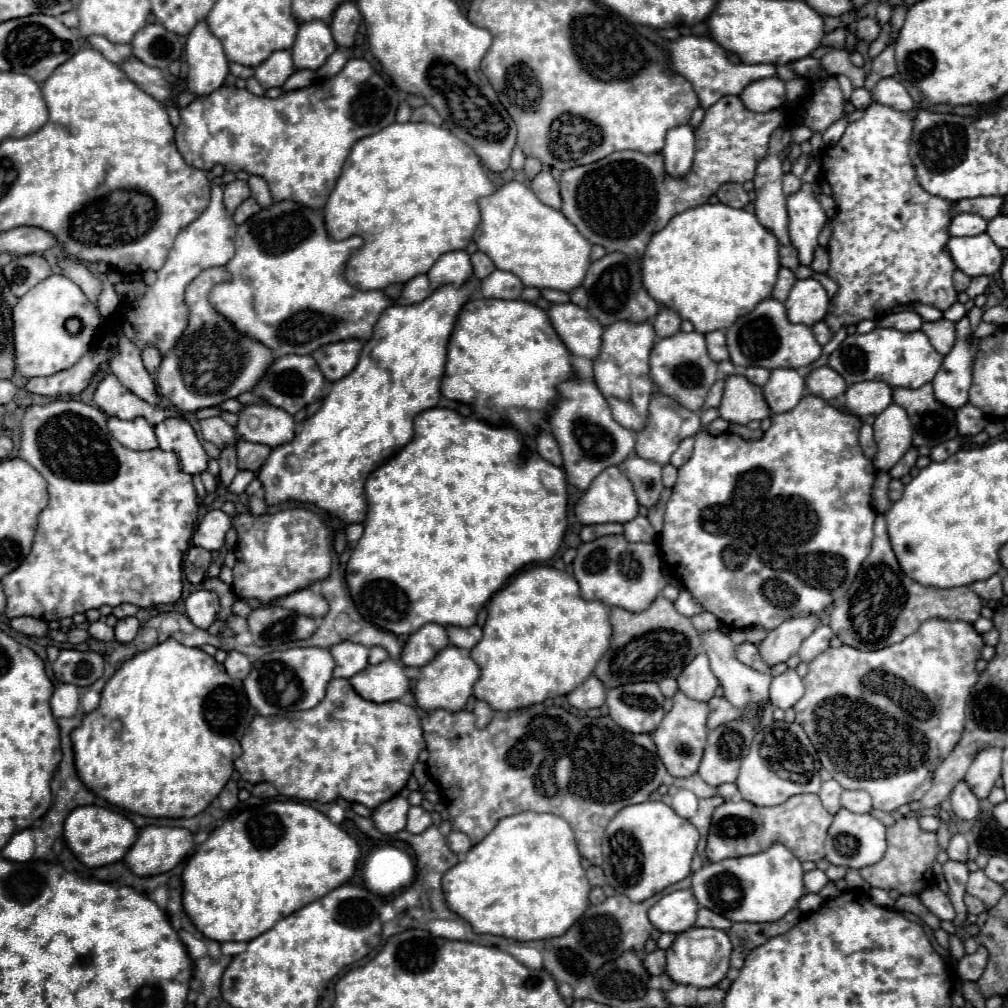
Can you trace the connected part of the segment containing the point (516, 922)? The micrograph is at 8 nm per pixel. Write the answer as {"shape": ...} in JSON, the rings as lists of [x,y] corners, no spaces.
{"shape":[[[522,811],[498,821],[490,835],[474,845],[466,857],[442,877],[442,889],[448,907],[470,921],[474,933],[502,935],[516,941],[552,939],[564,935],[588,907],[590,883],[580,863],[572,827],[554,813]]]}

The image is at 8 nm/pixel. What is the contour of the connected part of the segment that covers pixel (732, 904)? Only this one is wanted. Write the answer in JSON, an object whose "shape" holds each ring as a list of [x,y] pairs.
{"shape":[[[774,843],[768,851],[758,855],[704,863],[704,867],[692,875],[692,893],[700,907],[724,915],[730,921],[768,923],[778,921],[796,907],[798,899],[806,893],[802,877],[802,863],[782,843]]]}

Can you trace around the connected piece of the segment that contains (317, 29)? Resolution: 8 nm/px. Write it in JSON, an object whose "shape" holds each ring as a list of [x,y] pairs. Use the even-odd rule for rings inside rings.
{"shape":[[[308,21],[300,25],[296,43],[292,47],[292,59],[298,69],[316,71],[326,63],[326,59],[336,51],[336,41],[330,33],[328,23],[324,21]]]}

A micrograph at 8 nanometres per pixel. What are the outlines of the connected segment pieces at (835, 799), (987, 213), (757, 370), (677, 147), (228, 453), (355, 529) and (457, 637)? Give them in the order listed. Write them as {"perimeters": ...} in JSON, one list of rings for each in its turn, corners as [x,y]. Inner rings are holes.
{"perimeters":[[[[834,779],[822,783],[822,789],[820,789],[818,795],[820,795],[824,807],[826,807],[832,815],[840,809],[840,795],[842,795],[842,791],[844,791],[842,785],[840,785],[838,781],[834,781]]],[[[994,195],[994,197],[974,197],[974,199],[962,199],[962,201],[958,201],[956,205],[954,205],[954,213],[962,213],[962,211],[968,211],[968,213],[978,213],[978,215],[982,215],[984,219],[994,219],[998,213],[1000,213],[1000,209],[1002,209],[1002,205],[1006,203],[1006,199],[1004,197],[998,197],[998,195]]],[[[746,367],[744,375],[746,375],[748,381],[752,381],[756,385],[766,385],[766,381],[770,377],[770,371],[764,369],[764,367]]],[[[680,125],[668,131],[662,157],[664,169],[670,177],[684,179],[688,175],[694,157],[694,131],[690,125]]],[[[236,445],[224,447],[218,461],[220,461],[220,481],[224,485],[230,485],[230,481],[238,473],[238,467],[236,467]]],[[[350,524],[346,526],[345,535],[347,546],[349,548],[352,549],[356,546],[356,543],[363,534],[363,530],[364,530],[363,524]]],[[[472,625],[468,629],[462,629],[462,627],[446,627],[448,631],[448,637],[450,637],[450,643],[460,647],[460,649],[466,649],[470,651],[480,639],[482,639],[482,629],[478,625]]]]}

